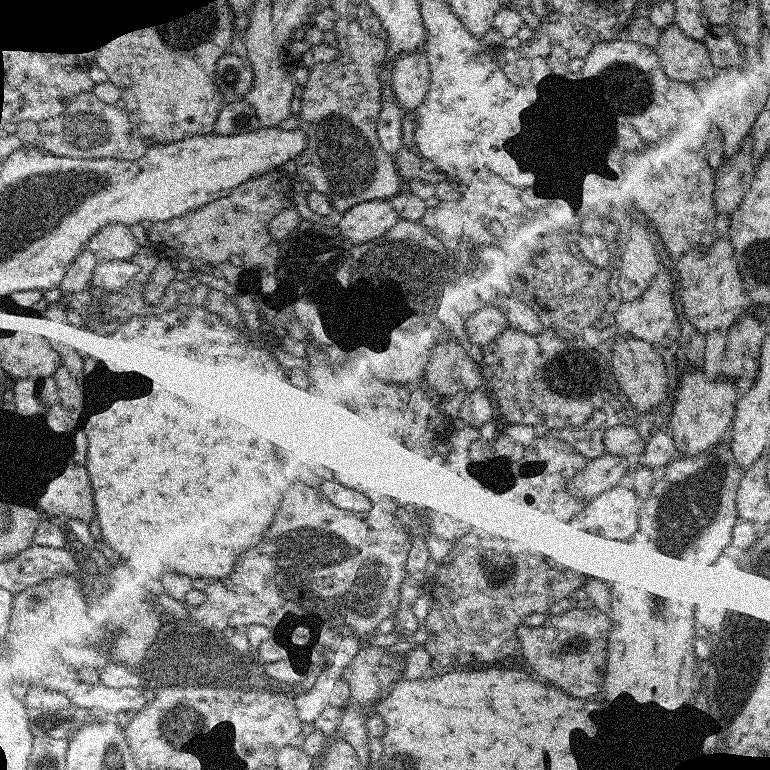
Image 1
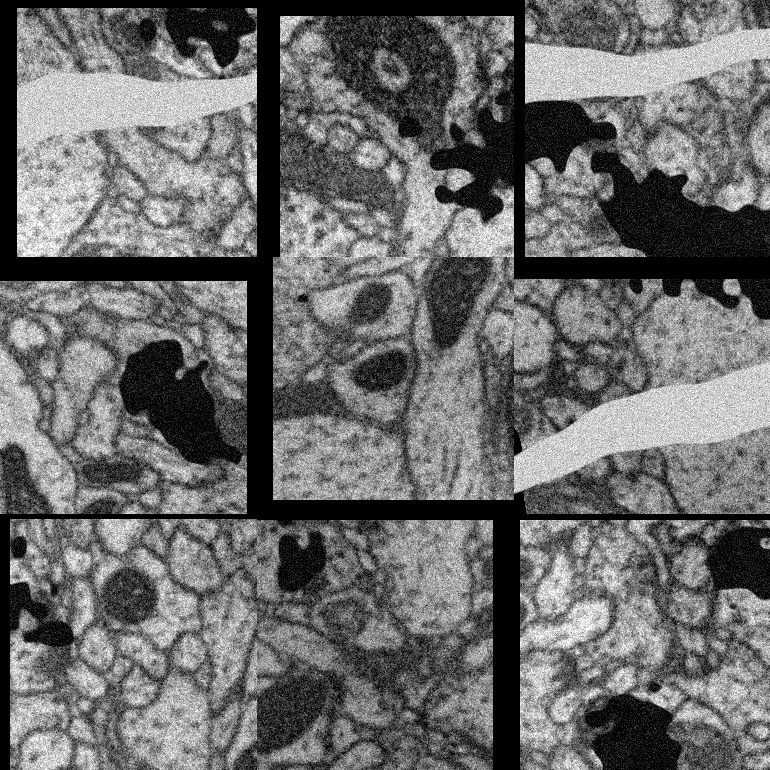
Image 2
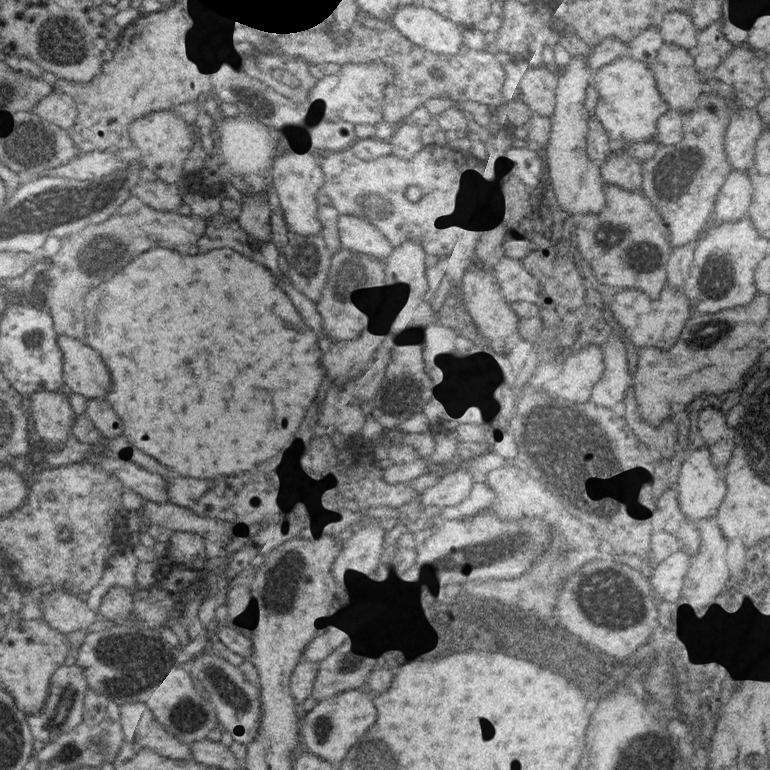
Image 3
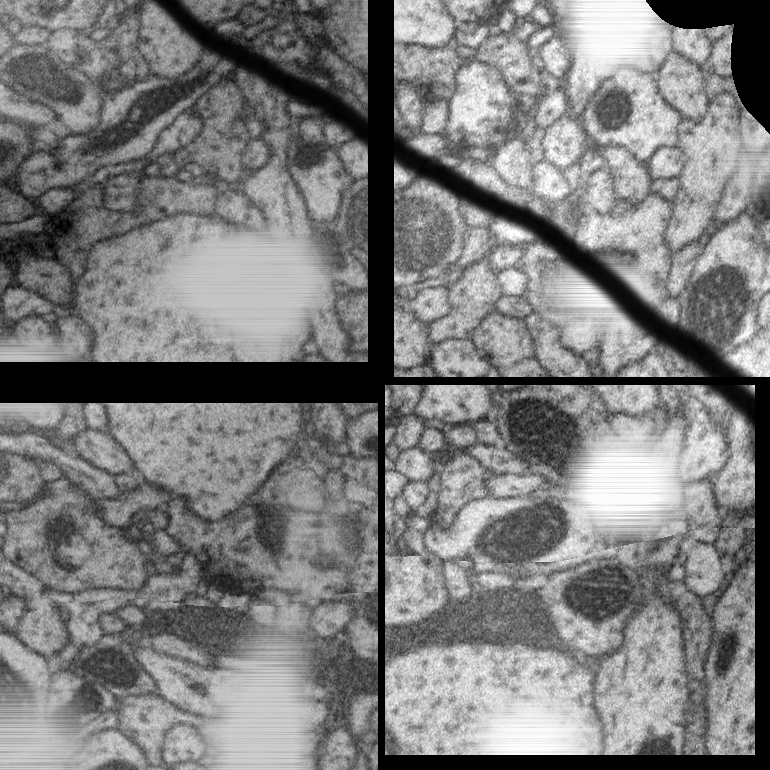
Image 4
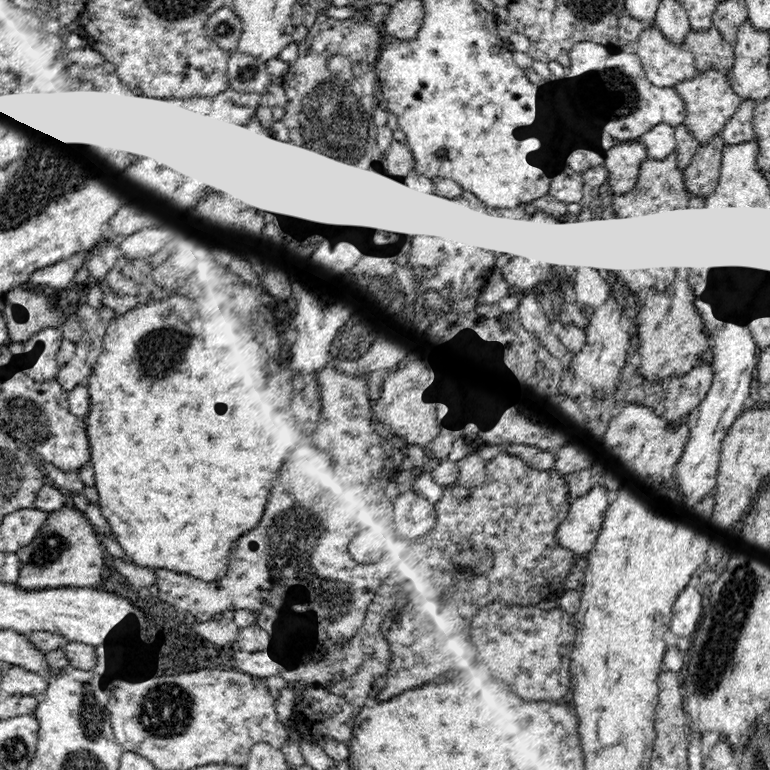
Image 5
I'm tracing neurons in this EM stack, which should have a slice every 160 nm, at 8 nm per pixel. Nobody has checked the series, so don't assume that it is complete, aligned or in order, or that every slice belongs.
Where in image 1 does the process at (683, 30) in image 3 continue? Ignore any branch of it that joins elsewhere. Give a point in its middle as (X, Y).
(689, 14)

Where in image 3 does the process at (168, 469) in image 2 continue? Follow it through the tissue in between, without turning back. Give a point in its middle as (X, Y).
(239, 707)

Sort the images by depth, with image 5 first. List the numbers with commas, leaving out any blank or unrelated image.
5, 1, 2, 4, 3

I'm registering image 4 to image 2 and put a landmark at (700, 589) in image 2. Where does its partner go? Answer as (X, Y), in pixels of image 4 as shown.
(412, 107)

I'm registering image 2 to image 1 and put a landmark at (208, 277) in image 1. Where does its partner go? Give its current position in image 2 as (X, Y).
(478, 760)

